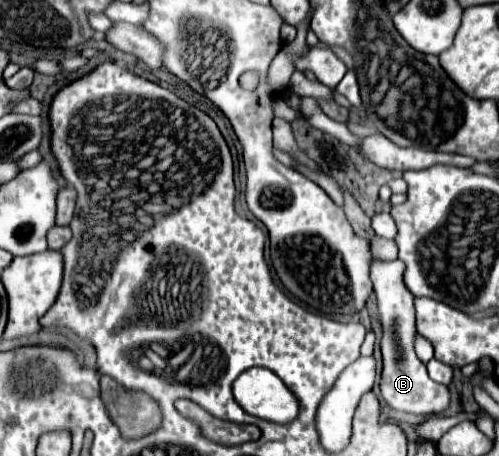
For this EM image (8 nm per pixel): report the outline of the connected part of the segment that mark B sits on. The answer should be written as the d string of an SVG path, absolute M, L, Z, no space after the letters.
M396 258L392 262L378 262L372 260L370 278L374 284L374 292L378 296L378 308L380 308L380 320L384 328L382 336L382 358L384 358L384 372L380 390L384 400L394 408L402 412L412 414L426 414L426 412L442 412L450 404L450 392L444 384L438 384L430 380L426 372L426 364L418 360L414 352L414 296L404 284L404 264Z

